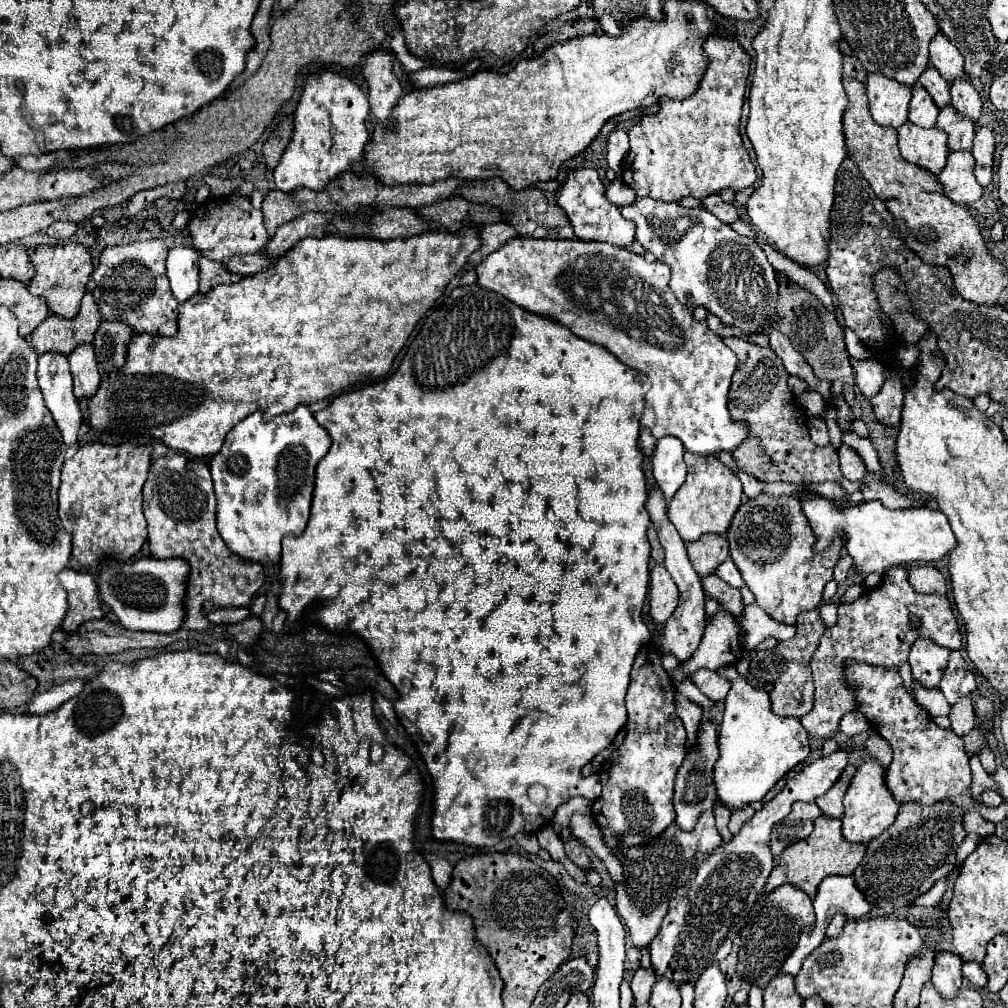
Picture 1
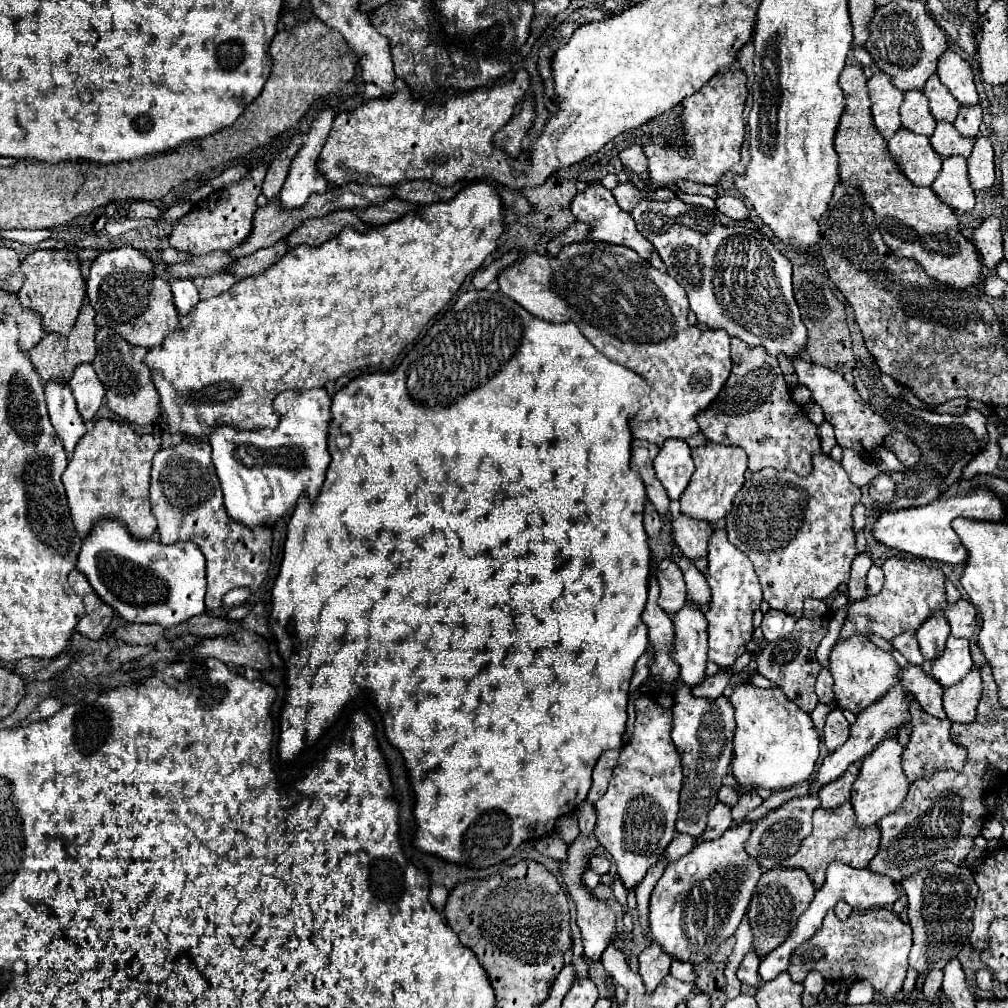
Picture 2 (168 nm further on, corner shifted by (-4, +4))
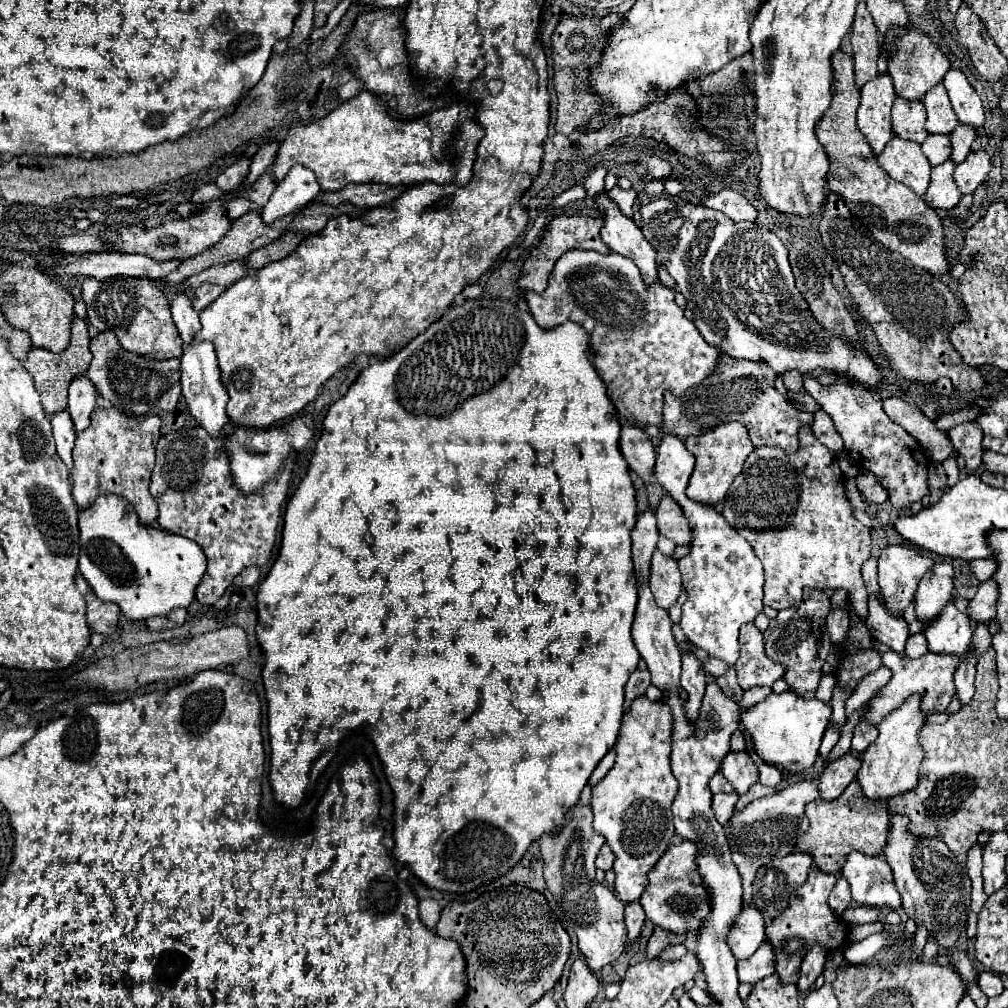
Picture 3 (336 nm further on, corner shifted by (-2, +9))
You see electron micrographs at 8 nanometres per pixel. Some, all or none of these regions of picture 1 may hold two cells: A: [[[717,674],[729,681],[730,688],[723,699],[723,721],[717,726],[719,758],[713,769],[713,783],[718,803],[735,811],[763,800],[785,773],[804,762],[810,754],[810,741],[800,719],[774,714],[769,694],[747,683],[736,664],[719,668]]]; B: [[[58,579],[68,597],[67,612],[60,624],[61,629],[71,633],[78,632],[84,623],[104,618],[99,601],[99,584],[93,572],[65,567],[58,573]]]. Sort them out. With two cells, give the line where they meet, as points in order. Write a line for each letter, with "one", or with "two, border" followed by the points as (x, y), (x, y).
A: one
B: one

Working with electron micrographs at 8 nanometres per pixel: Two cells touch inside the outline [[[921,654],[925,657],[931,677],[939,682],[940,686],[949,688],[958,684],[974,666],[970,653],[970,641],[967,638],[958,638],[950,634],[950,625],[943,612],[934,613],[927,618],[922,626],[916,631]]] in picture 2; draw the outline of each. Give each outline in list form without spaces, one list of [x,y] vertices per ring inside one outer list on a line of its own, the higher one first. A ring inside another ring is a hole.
[[[943,612],[934,613],[916,631],[921,654],[925,657],[927,665],[943,654],[949,633],[950,625]]]
[[[949,633],[943,654],[928,664],[931,677],[940,686],[949,688],[958,684],[974,666],[969,643],[967,638],[958,638]]]

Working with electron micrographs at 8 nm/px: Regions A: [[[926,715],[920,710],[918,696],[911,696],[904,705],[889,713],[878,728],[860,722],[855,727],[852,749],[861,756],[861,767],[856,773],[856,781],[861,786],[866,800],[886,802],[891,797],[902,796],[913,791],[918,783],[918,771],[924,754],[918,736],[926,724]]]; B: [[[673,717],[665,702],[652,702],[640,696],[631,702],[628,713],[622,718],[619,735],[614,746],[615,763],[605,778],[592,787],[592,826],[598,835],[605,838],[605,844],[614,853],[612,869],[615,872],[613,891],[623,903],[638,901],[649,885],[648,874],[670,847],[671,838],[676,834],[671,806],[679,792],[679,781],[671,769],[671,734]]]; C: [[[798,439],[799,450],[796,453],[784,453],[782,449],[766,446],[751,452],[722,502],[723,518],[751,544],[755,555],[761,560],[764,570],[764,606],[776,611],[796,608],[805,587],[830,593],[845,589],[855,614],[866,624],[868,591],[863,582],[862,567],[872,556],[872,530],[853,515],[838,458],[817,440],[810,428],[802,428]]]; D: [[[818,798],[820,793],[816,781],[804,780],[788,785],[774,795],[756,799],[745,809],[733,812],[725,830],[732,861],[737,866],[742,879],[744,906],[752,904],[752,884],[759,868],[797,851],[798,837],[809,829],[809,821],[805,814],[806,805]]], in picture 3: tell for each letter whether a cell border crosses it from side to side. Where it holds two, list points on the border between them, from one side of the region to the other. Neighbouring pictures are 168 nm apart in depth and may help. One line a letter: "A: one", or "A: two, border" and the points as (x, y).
A: two, border (878, 728), (877, 736), (862, 754)
B: one
C: one
D: one

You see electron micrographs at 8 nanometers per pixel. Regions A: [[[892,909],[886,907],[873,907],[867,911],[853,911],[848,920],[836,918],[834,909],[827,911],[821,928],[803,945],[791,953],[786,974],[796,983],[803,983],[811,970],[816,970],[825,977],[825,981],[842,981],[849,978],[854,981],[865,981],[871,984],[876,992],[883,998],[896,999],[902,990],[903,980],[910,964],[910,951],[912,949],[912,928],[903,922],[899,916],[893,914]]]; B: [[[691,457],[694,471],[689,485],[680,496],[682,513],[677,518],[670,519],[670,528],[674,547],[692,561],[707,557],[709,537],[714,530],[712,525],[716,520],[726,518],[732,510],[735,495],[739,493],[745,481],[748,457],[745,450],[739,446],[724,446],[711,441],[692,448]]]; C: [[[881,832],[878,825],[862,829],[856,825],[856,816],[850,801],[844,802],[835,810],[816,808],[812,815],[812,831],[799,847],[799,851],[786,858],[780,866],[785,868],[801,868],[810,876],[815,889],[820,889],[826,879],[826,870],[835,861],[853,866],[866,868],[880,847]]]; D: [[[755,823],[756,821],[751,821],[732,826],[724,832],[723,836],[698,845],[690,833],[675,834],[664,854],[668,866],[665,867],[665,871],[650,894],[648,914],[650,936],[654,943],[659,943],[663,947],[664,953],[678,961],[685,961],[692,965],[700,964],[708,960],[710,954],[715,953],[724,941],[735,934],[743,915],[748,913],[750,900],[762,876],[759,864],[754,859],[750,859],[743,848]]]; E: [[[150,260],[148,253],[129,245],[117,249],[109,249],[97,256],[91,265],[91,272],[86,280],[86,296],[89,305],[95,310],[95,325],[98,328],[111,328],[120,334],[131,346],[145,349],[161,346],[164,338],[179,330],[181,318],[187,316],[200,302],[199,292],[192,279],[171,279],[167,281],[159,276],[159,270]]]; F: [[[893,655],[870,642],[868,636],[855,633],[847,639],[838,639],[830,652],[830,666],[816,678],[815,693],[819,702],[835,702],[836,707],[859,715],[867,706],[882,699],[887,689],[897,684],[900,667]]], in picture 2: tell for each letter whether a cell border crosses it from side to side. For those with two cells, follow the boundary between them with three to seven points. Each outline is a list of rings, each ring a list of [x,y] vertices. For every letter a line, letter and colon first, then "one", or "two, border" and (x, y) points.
A: one
B: two, border (682, 513), (688, 517), (695, 517), (712, 524)
C: one
D: two, border (696, 845), (687, 853), (668, 863)
E: two, border (170, 281), (169, 288), (174, 308), (181, 317)
F: two, border (828, 668), (833, 680), (832, 693), (834, 701)

